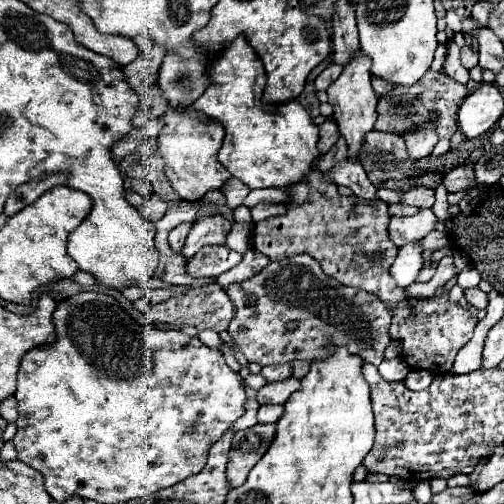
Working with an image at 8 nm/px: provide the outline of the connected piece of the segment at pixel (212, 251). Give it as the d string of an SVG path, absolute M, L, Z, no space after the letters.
M206 247L188 261L188 273L194 277L218 277L238 265L238 261L242 261L242 253L228 247Z

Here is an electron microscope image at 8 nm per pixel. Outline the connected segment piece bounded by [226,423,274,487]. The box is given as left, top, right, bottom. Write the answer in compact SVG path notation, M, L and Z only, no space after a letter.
M258 423L250 429L238 431L230 449L230 463L226 469L228 481L238 487L246 481L250 469L264 457L274 439L274 423Z

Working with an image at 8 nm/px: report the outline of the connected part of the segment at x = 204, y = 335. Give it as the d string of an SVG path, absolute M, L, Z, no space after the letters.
M200 331L198 339L200 339L200 341L204 339L204 345L206 345L206 347L212 347L212 349L220 349L222 343L224 343L224 341L220 339L220 335L214 333L214 331Z

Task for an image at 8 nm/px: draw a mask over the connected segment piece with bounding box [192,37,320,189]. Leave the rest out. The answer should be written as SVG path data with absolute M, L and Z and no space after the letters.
M244 37L234 39L232 45L210 63L208 77L212 85L192 103L192 109L202 111L224 125L226 137L218 159L236 179L250 189L286 189L310 173L314 161L320 157L316 147L318 127L296 99L275 106L262 103L266 73L262 61Z

